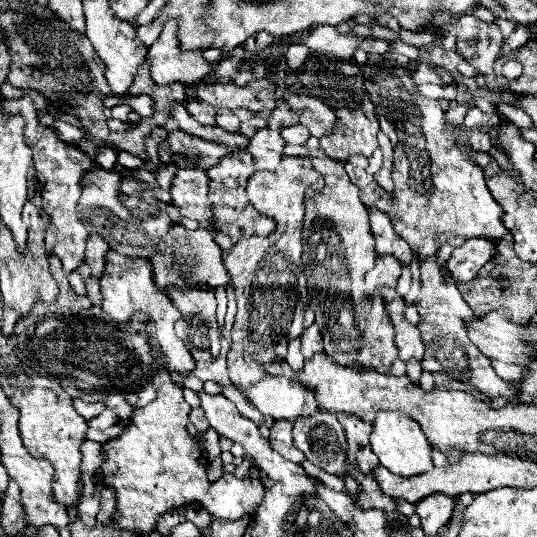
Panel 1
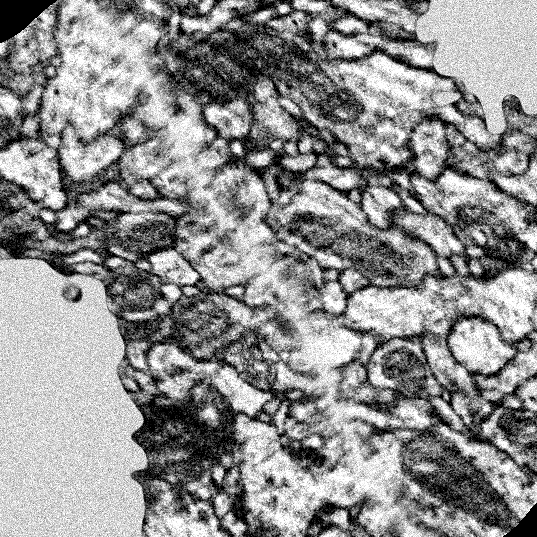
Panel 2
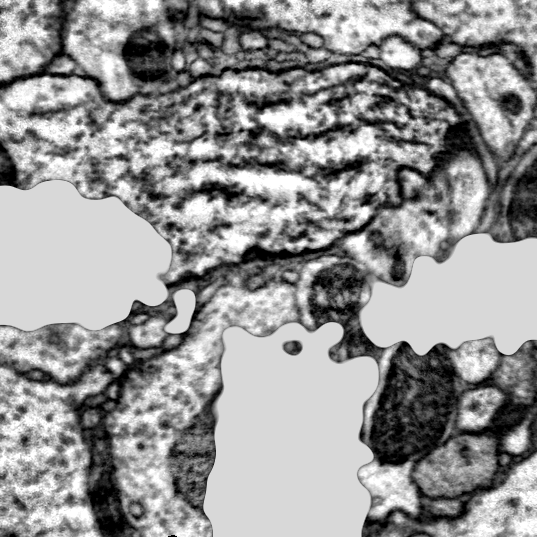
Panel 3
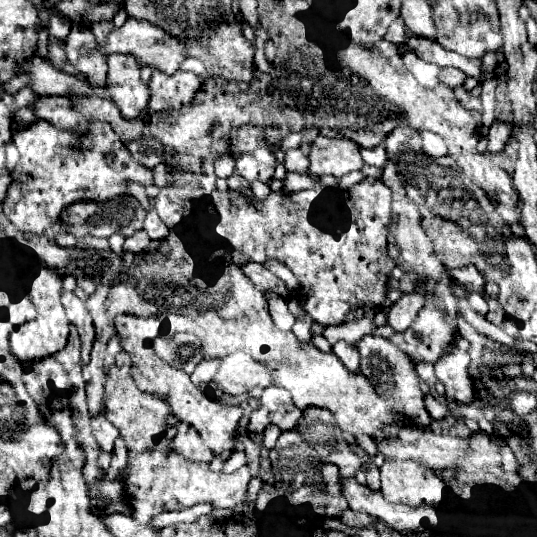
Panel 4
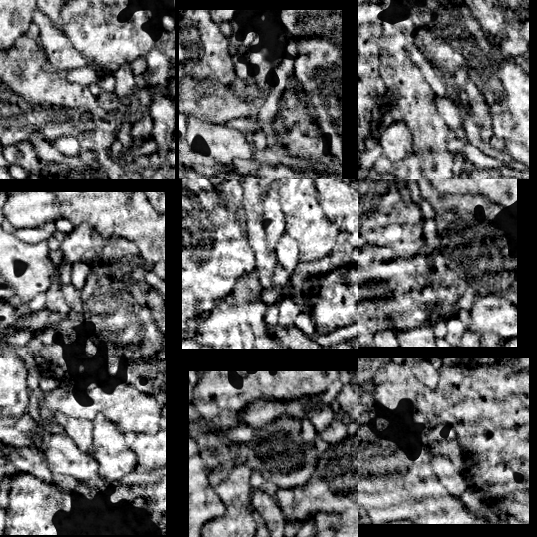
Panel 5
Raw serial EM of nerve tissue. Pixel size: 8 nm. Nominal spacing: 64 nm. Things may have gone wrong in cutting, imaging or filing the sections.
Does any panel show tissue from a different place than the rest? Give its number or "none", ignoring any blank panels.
3

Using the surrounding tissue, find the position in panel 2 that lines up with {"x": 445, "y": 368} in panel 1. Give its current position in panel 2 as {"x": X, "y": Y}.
{"x": 479, "y": 245}

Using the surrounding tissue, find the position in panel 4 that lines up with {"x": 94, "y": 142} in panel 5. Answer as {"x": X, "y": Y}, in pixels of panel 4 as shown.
{"x": 456, "y": 142}

